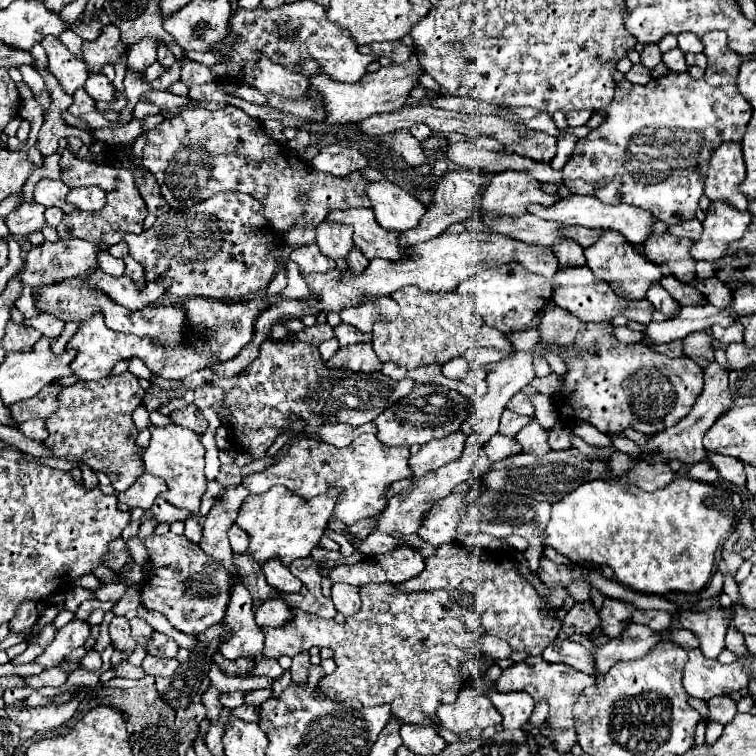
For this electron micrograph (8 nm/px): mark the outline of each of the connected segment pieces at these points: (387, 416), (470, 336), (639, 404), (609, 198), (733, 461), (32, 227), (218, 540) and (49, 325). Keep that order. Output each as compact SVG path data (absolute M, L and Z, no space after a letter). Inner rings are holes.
M417 384L417 390L413 390L409 396L401 398L375 418L375 426L379 430L377 438L387 446L427 444L433 438L443 438L451 432L457 432L471 414L469 406L469 398L453 388L441 384Z
M411 285L397 290L391 298L401 306L401 312L391 322L375 322L371 344L381 362L397 362L407 370L425 364L445 364L463 356L473 346L475 334L483 324L475 302L457 292L424 292Z
M547 302L537 330L539 342L547 346L593 346L575 356L563 356L567 374L561 380L563 388L553 398L561 420L583 420L605 434L621 432L627 426L655 434L685 418L703 388L703 370L691 358L669 358L645 344L621 344L613 336L611 322L583 324ZM649 388L655 388L653 396L647 394Z
M709 32L701 40L709 58L701 80L693 80L687 72L667 72L661 78L651 78L645 86L635 86L627 80L615 84L613 102L597 112L603 116L603 124L577 140L569 164L563 168L563 184L573 194L597 196L605 204L633 204L665 224L679 224L695 216L711 152L721 142L741 142L751 118L751 104L737 90L737 74L743 58L727 48L725 32Z
M711 454L709 462L713 464L713 468L719 472L721 478L725 478L727 482L735 484L735 486L745 486L745 470L743 464L737 458L731 456L723 456L723 454Z
M27 202L17 206L11 214L5 216L5 224L15 236L25 236L29 232L37 232L45 226L45 206L37 202Z
M243 484L225 488L221 498L213 504L211 512L207 514L205 528L203 528L203 540L199 542L203 552L207 552L209 556L215 556L217 560L223 560L227 568L231 568L231 554L233 554L231 544L227 540L227 530L235 522L239 508L243 504L243 498L247 494L249 492Z
M37 314L33 318L25 318L25 326L39 330L43 336L49 338L57 338L63 332L63 322L55 316L47 316L47 314Z

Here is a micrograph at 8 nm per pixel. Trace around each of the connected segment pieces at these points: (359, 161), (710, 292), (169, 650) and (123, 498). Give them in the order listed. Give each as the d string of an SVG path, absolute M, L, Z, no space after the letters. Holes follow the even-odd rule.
M327 146L311 160L311 164L313 164L315 170L329 172L333 176L349 176L351 172L365 168L367 160L355 148ZM333 166L337 166L337 168L333 168Z
M715 276L707 278L707 280L695 280L695 286L699 292L703 292L703 296L707 296L707 302L717 306L717 308L727 308L731 306L731 298L733 292Z
M155 632L147 642L147 654L159 656L159 658L173 658L177 654L177 648L179 646L161 632Z
M143 472L143 476L139 476L129 490L117 494L117 500L121 504L127 504L129 508L137 506L141 510L149 510L153 506L155 498L165 490L167 490L167 486L165 486L163 478L153 476L149 472Z

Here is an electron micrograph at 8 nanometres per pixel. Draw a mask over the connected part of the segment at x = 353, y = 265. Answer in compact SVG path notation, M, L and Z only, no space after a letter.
M353 246L353 248L349 250L347 264L349 264L349 268L351 270L355 270L355 272L361 272L361 268L369 264L369 260L363 256L363 252L359 252L359 248L355 248L355 246Z

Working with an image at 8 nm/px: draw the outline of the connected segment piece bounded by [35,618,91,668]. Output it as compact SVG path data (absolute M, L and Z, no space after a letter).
M73 618L67 626L57 630L57 636L53 638L53 644L35 662L45 666L45 668L57 666L63 658L69 656L69 652L83 646L85 640L89 638L89 634L91 634L91 626L85 624L83 620Z

